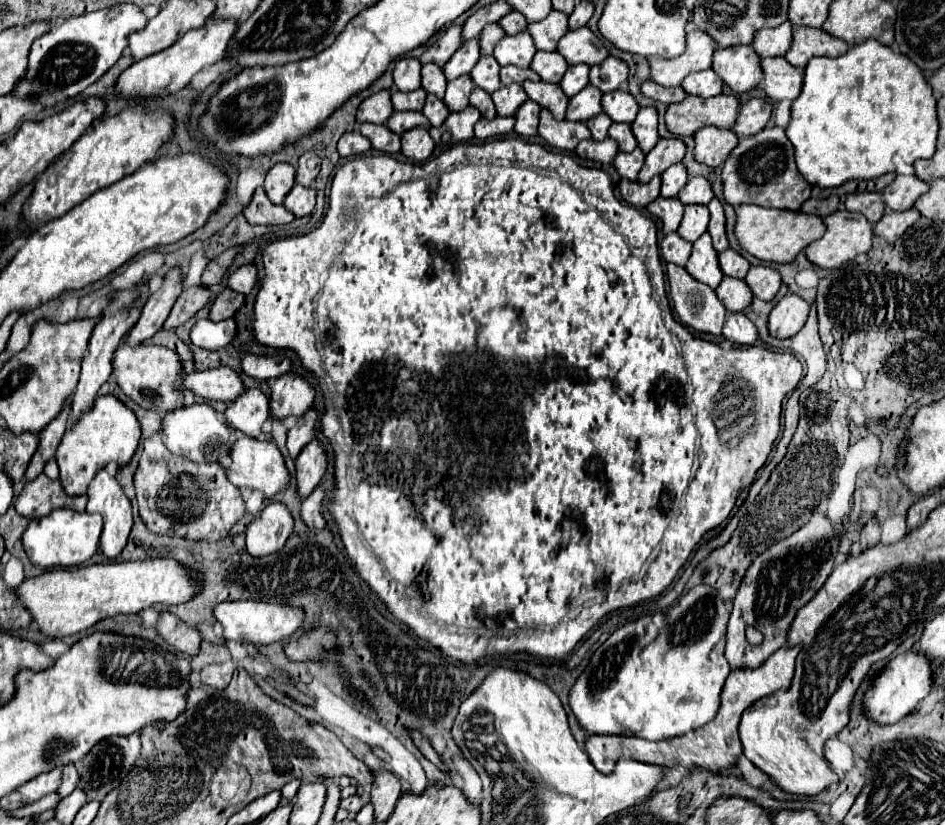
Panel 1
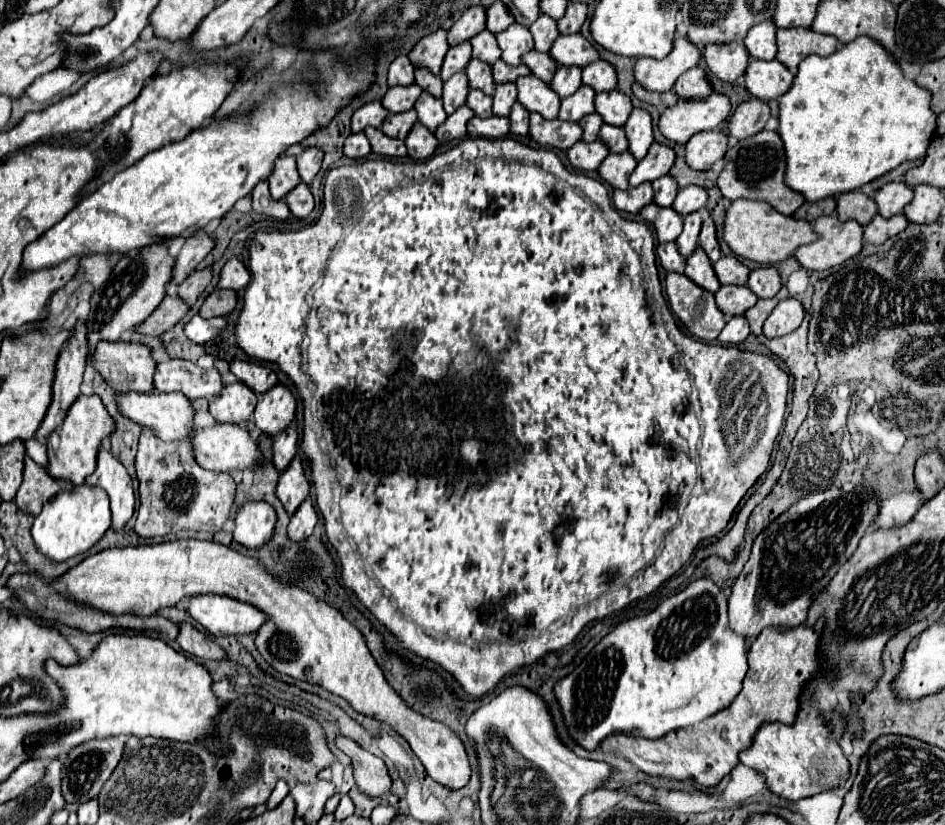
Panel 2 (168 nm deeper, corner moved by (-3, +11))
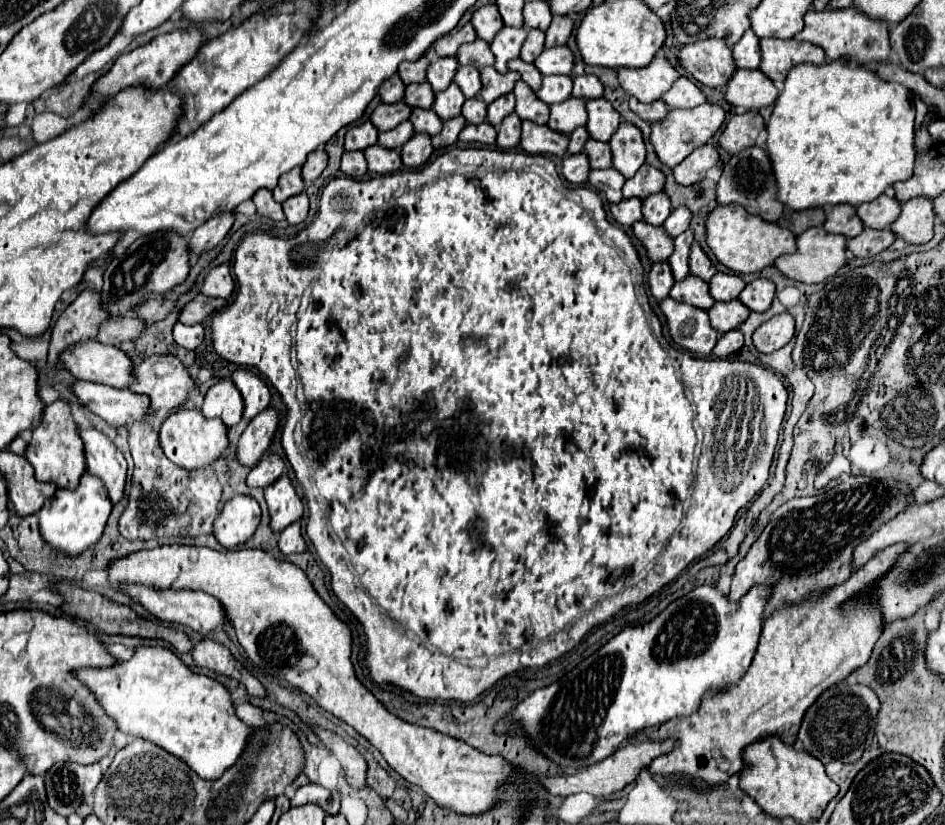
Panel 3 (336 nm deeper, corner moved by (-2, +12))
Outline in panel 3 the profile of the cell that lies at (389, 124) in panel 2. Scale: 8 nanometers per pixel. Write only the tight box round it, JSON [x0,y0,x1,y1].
[379,122,413,150]

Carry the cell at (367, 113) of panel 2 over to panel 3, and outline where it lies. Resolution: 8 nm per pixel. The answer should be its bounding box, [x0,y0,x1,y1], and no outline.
[345,122,377,150]

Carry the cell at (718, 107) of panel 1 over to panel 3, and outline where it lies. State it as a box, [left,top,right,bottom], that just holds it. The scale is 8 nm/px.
[651,104,725,168]

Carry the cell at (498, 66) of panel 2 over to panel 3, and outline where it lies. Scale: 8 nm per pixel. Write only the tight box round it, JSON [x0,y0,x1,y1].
[479,66,521,104]

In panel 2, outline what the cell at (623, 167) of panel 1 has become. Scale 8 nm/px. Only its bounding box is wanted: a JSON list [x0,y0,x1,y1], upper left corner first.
[598,151,638,189]

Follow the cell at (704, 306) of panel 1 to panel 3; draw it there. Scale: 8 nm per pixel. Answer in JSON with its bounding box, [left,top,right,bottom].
[659,298,717,356]

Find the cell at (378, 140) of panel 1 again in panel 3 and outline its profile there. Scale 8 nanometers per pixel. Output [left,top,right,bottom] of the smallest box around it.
[365,144,401,174]

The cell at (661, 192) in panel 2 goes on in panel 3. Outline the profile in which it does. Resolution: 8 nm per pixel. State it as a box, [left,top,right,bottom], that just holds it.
[641,194,671,226]

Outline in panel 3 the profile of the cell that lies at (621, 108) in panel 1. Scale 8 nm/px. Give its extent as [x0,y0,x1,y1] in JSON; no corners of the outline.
[585,98,621,142]

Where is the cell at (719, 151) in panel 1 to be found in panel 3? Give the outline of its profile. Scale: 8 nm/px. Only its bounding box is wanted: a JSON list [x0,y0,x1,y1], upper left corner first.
[673,144,719,186]

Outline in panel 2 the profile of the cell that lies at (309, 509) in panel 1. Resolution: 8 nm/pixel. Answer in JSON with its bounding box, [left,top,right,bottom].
[288,499,318,541]

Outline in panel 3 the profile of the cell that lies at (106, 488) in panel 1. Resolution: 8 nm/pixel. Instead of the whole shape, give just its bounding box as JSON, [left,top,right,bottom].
[79,428,127,504]

